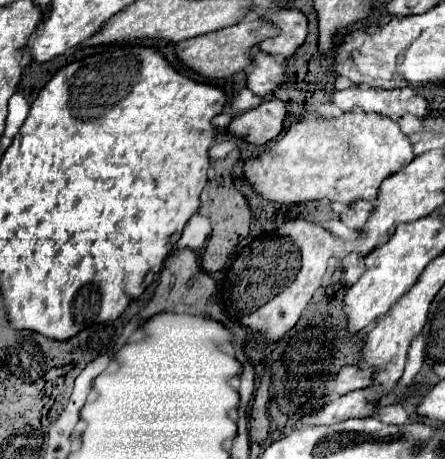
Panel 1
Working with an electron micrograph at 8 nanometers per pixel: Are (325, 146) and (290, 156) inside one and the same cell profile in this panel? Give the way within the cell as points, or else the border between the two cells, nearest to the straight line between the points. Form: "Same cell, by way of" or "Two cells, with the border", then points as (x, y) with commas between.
Same cell, by way of (305, 146)

